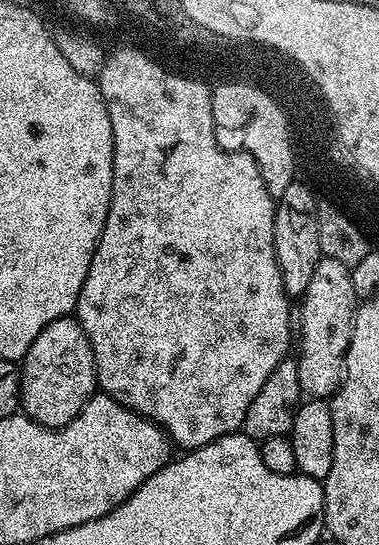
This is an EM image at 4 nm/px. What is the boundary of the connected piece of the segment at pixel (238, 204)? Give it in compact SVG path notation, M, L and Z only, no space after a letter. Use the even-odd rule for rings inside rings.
M122 45L119 49L110 49L101 76L97 78L98 88L102 91L102 98L106 100L106 110L112 119L114 178L112 179L112 195L110 196L110 206L108 207L108 219L104 223L104 231L100 235L98 246L92 255L92 263L88 267L88 275L84 279L84 287L80 287L80 299L78 300L76 319L82 324L84 335L88 339L88 343L94 352L94 371L98 375L97 388L101 392L107 393L112 399L116 399L116 403L120 403L124 407L136 411L141 417L147 417L148 420L155 421L166 432L167 437L170 438L171 442L177 448L179 445L182 451L189 451L191 449L204 447L224 435L236 433L241 430L242 424L244 423L244 415L248 415L248 407L252 407L252 399L256 399L256 394L260 392L260 387L264 387L264 379L268 379L268 375L272 375L272 371L276 371L279 363L287 360L289 353L286 352L289 349L291 352L292 325L290 329L290 305L292 305L292 301L284 291L284 283L280 279L280 267L276 263L276 251L274 250L274 206L276 199L268 191L268 187L264 187L264 179L260 179L260 167L256 167L256 159L252 159L252 155L245 151L229 153L228 150L222 149L221 143L218 142L218 133L214 130L216 115L212 111L212 99L210 98L212 89L205 80L183 76L177 72L170 72L169 69L155 60L149 52L146 53L141 53L140 50L133 49L130 45Z

